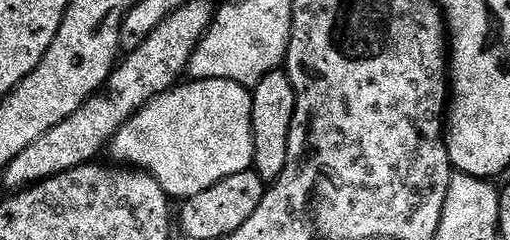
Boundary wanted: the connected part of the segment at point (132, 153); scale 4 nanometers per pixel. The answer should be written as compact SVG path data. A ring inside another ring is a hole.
M189 79L146 103L113 136L107 146L107 153L117 160L114 162L118 166L132 167L151 174L170 199L194 197L199 195L199 191L207 191L207 187L215 187L215 183L223 179L231 179L231 175L239 175L239 171L253 168L255 139L251 127L252 114L253 94L246 86L231 79Z

